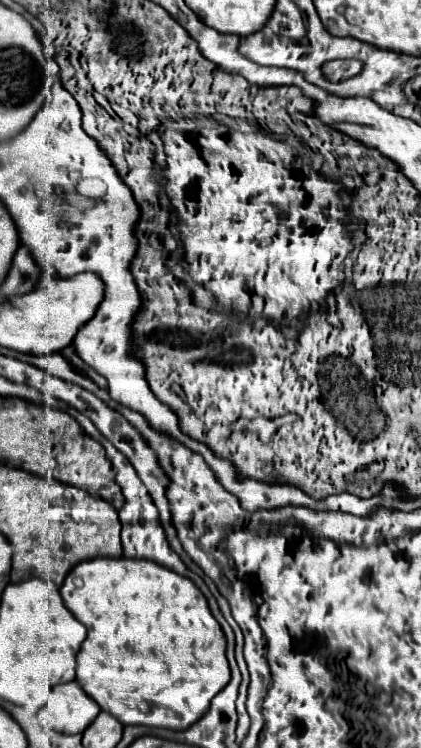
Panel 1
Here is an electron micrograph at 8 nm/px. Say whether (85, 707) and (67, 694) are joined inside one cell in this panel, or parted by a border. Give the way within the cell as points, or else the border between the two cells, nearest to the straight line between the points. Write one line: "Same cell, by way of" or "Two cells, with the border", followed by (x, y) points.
Same cell, by way of (76, 703)

